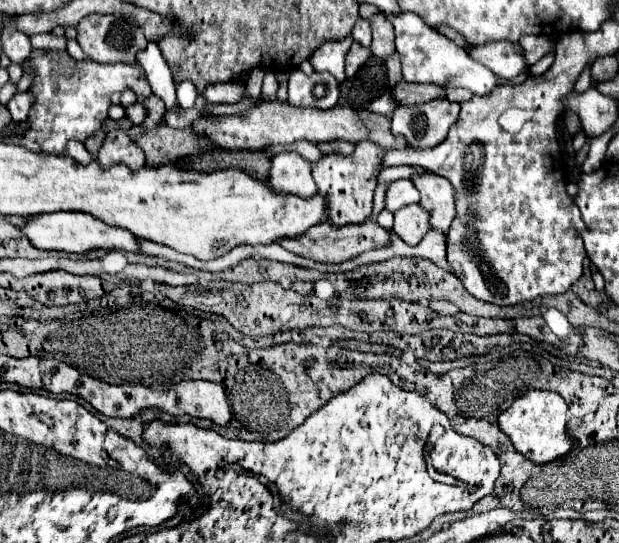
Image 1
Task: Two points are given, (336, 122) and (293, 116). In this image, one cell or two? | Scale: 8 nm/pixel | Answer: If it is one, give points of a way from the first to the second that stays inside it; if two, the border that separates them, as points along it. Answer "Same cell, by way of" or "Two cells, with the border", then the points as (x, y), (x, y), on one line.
Same cell, by way of (315, 119)

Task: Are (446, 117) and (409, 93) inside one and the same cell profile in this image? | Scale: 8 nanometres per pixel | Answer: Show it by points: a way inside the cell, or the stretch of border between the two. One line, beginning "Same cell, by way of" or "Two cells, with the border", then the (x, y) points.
Two cells, with the border (399, 104), (421, 104), (421, 102), (426, 102), (432, 99), (447, 98)

